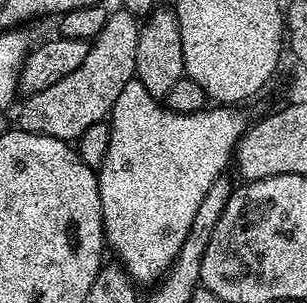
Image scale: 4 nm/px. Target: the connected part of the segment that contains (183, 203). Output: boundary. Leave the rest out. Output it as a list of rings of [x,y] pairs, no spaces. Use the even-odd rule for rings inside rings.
[[[136,78],[129,80],[119,98],[115,98],[115,106],[107,117],[109,145],[97,172],[97,185],[105,243],[118,256],[116,259],[130,281],[152,285],[175,262],[191,222],[195,222],[195,214],[207,190],[211,190],[211,182],[223,175],[228,164],[230,167],[237,143],[246,130],[247,119],[237,111],[241,110],[233,106],[209,106],[199,112],[179,114],[166,108],[158,97],[147,94],[143,82]]]

